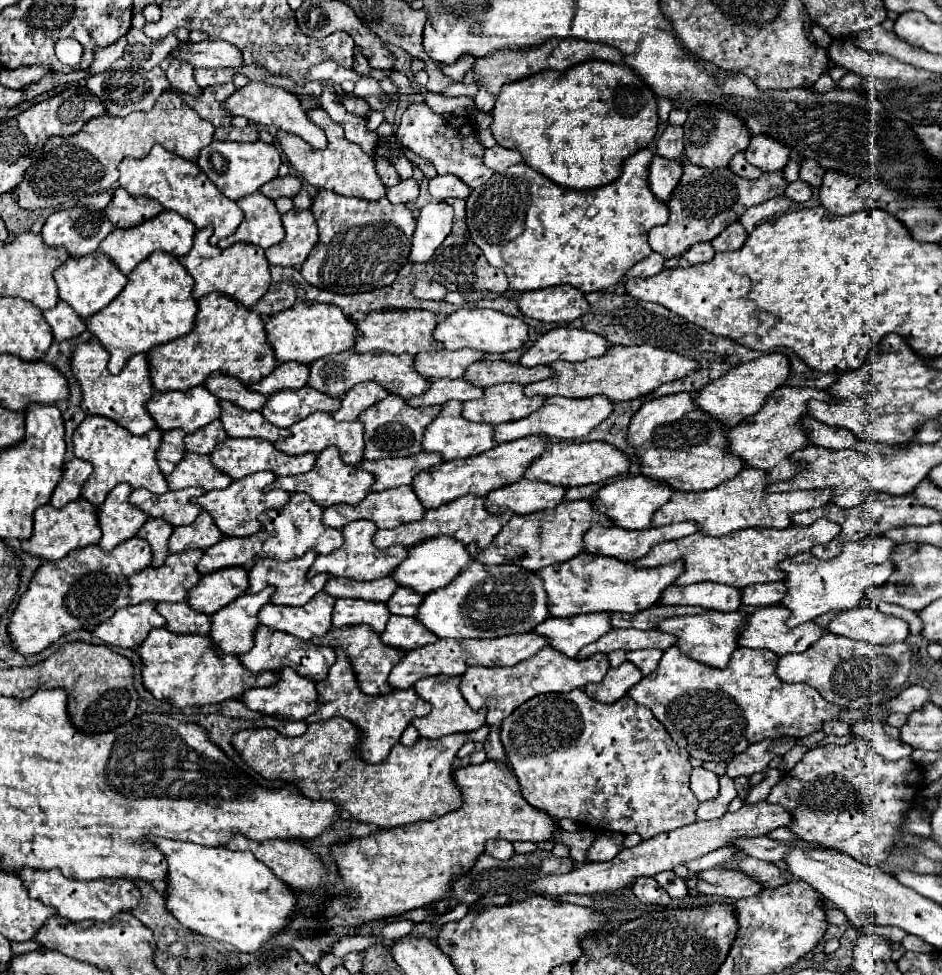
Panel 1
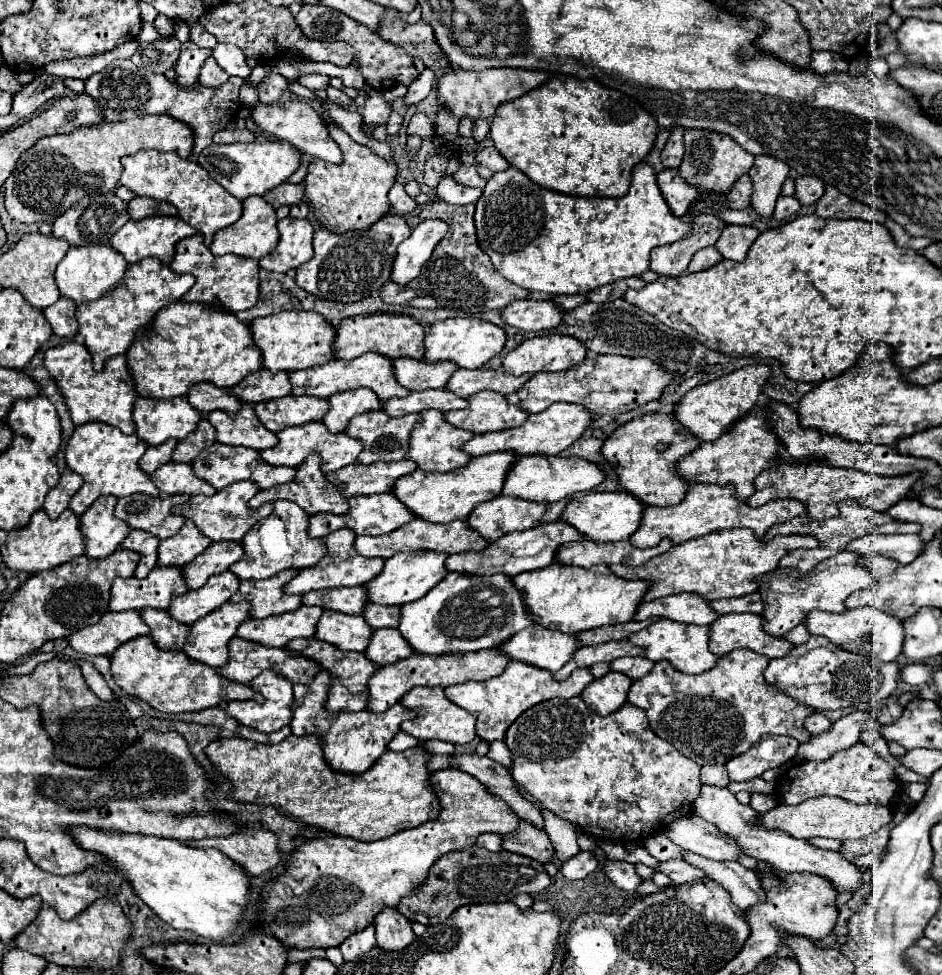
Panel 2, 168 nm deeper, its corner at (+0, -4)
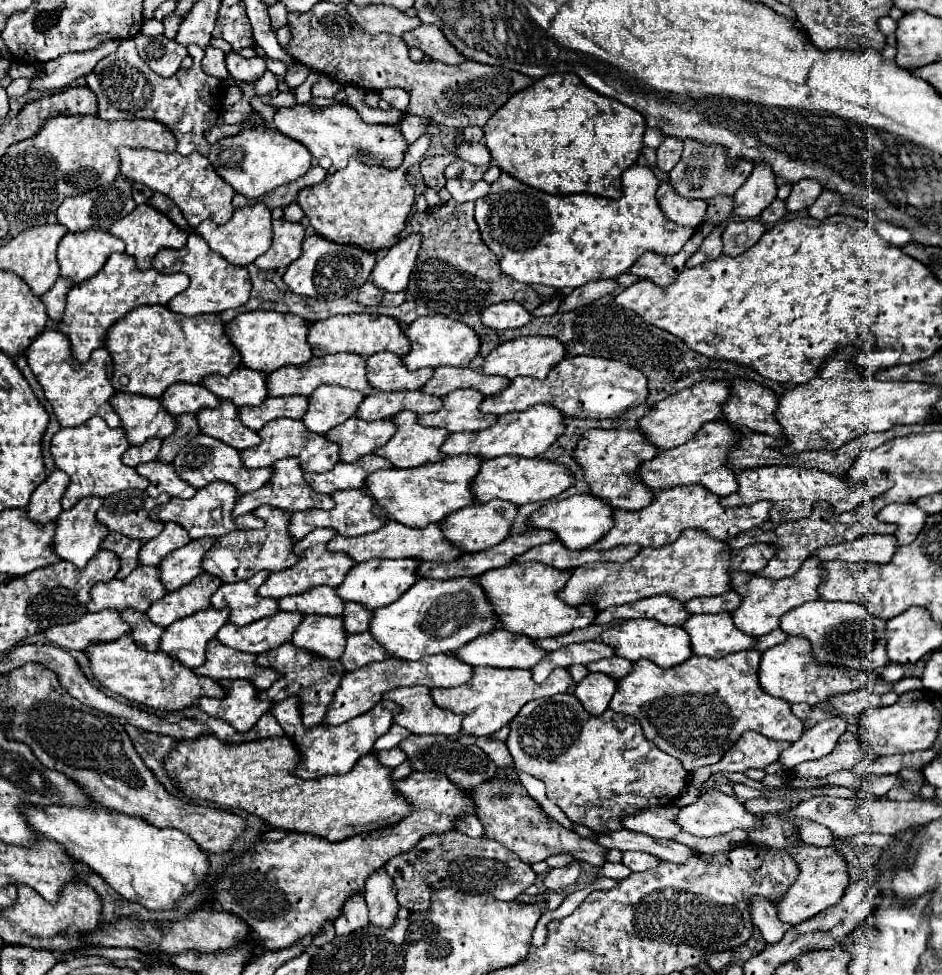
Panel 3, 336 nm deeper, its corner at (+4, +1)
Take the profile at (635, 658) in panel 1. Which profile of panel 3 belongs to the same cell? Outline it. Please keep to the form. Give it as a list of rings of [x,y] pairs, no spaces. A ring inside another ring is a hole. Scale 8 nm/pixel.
[[[617,655],[587,665],[587,669],[589,669],[591,673],[605,673],[605,675],[609,675],[609,677],[615,679],[615,681],[621,679],[623,675],[627,675],[627,673],[631,671],[631,667],[633,667],[633,663],[629,663],[627,659],[621,659],[621,657],[617,657]]]

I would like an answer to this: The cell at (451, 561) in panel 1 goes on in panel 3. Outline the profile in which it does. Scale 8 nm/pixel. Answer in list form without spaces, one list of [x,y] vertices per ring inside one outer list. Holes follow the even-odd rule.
[[[371,559],[365,563],[357,563],[337,587],[337,595],[345,601],[361,603],[365,609],[373,611],[377,607],[385,607],[397,601],[413,583],[417,581],[417,567],[421,561],[417,559]]]

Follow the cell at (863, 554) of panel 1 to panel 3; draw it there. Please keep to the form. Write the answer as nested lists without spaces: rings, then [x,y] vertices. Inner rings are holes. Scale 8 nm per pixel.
[[[809,557],[795,575],[787,577],[787,579],[767,579],[767,577],[757,577],[751,573],[737,573],[731,579],[731,589],[739,593],[741,597],[741,605],[731,611],[733,623],[751,637],[761,637],[767,635],[771,631],[775,631],[779,627],[779,619],[783,613],[787,613],[791,607],[803,605],[807,601],[815,601],[819,599],[817,595],[817,585],[821,581],[823,569],[819,567],[819,559]]]

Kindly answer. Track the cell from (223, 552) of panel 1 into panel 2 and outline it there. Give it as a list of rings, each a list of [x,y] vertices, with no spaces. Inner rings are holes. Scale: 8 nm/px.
[[[213,542],[203,554],[185,564],[185,582],[191,590],[201,588],[209,576],[229,570],[245,554],[241,542]]]

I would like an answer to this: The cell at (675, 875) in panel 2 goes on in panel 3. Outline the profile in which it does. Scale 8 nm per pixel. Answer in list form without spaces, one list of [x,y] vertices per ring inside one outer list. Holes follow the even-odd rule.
[[[625,851],[621,857],[621,863],[625,867],[629,867],[631,871],[647,871],[657,867],[657,859],[649,853],[633,853],[633,851]]]

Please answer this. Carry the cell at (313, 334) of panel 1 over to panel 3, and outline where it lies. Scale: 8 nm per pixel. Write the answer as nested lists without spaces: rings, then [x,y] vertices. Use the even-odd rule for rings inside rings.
[[[275,311],[241,313],[225,325],[225,335],[241,353],[241,365],[247,369],[273,373],[285,365],[305,365],[313,353],[307,343],[309,325],[295,315],[281,315]]]

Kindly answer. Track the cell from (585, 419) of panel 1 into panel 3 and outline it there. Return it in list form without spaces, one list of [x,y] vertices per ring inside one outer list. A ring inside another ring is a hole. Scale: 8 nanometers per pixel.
[[[533,405],[521,413],[505,413],[497,417],[497,423],[483,431],[473,433],[451,433],[447,441],[441,445],[441,453],[447,457],[453,455],[475,455],[481,459],[495,459],[501,455],[519,455],[519,457],[539,457],[565,429],[563,415],[557,409],[551,409],[549,405]]]

